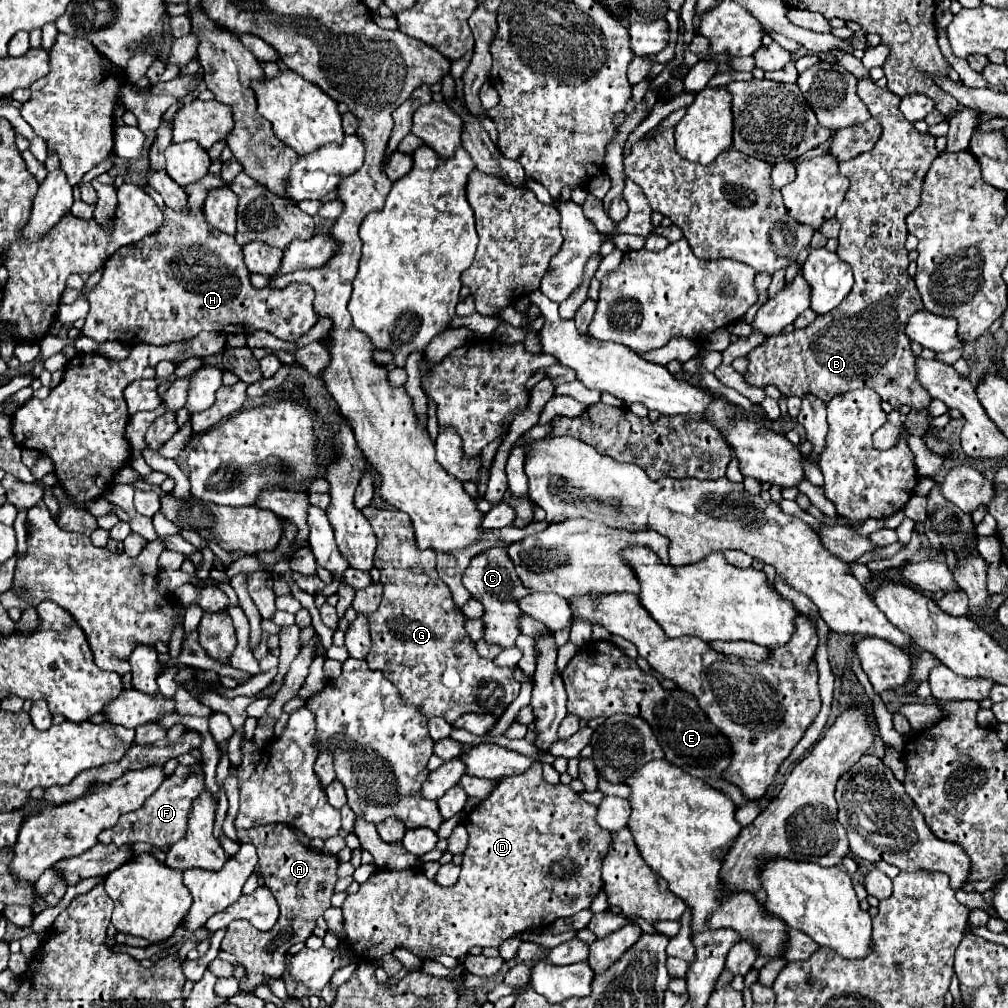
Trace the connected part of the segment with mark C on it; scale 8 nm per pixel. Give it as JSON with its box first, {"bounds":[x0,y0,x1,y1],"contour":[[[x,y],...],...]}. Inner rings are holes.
{"bounds":[463,547,529,649],"contour":[[[493,547],[487,549],[479,555],[475,555],[469,563],[469,567],[463,573],[463,585],[471,593],[473,599],[481,601],[483,605],[483,639],[491,645],[499,645],[501,649],[515,647],[515,639],[521,635],[519,621],[521,621],[521,611],[519,611],[519,599],[529,595],[527,587],[519,583],[519,575],[515,575],[515,565],[511,563],[507,549],[503,547]]]}

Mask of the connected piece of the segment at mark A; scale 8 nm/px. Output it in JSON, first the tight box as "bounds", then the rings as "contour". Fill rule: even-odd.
{"bounds":[221,825,339,991],"contour":[[[263,825],[251,829],[237,829],[239,843],[253,843],[259,853],[257,875],[263,879],[263,885],[275,895],[279,903],[279,919],[273,929],[259,931],[247,921],[233,921],[227,927],[221,949],[229,951],[237,957],[241,965],[245,965],[247,977],[241,979],[241,991],[253,991],[263,979],[281,977],[285,971],[287,949],[295,943],[305,943],[313,929],[317,927],[317,919],[323,915],[327,907],[331,907],[331,897],[335,893],[337,883],[337,867],[339,859],[335,855],[313,851],[305,847],[297,835],[287,825]],[[323,885],[323,891],[317,887]]]}

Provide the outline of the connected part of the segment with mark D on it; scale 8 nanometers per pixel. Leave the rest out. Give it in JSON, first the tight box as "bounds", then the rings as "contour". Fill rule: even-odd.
{"bounds":[339,763,611,961],"contour":[[[533,763],[533,767],[521,775],[503,777],[491,797],[481,801],[465,823],[469,847],[463,853],[465,859],[459,881],[452,887],[442,887],[415,869],[375,871],[361,883],[357,893],[347,895],[341,907],[345,937],[339,947],[355,951],[355,955],[365,961],[377,961],[399,947],[421,959],[439,955],[461,957],[475,945],[499,947],[501,941],[511,935],[547,929],[559,917],[571,917],[589,909],[603,887],[599,867],[603,867],[603,855],[607,855],[607,847],[611,847],[611,833],[599,827],[595,815],[597,807],[583,801],[569,785],[545,783],[539,763]]]}

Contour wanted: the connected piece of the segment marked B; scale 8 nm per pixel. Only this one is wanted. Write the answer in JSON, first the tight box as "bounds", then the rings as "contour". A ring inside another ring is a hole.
{"bounds":[745,77,939,411],"contour":[[[871,77],[859,81],[857,95],[867,105],[871,117],[875,117],[881,123],[883,131],[871,151],[839,163],[839,173],[845,175],[851,181],[851,185],[845,195],[845,201],[837,209],[837,219],[841,223],[837,255],[851,265],[855,285],[839,307],[825,315],[819,315],[809,327],[795,329],[787,335],[779,333],[767,337],[759,347],[755,347],[747,355],[749,371],[745,379],[755,387],[775,385],[785,395],[803,397],[803,393],[813,393],[825,403],[839,393],[869,387],[877,391],[879,397],[883,401],[889,401],[893,407],[909,405],[911,409],[921,411],[927,409],[931,397],[915,379],[915,355],[911,351],[911,341],[905,335],[907,319],[915,311],[923,309],[915,281],[907,273],[909,259],[905,239],[909,231],[905,219],[907,215],[911,215],[911,211],[915,211],[915,207],[919,207],[923,179],[939,153],[935,149],[935,137],[931,137],[929,133],[919,133],[909,121],[903,119],[903,113],[899,111],[901,97],[895,97],[895,93],[891,93],[885,87],[877,87]]]}

